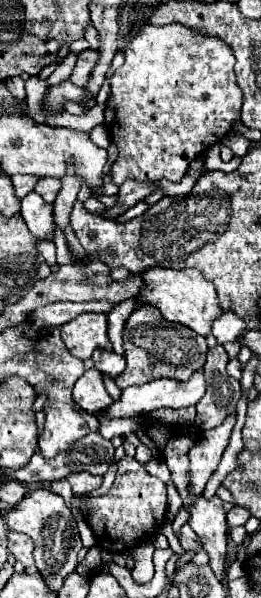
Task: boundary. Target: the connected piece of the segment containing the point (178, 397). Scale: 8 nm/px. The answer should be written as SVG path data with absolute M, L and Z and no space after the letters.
M197 370L187 382L161 378L161 380L141 384L141 386L125 388L123 394L121 394L121 400L115 400L101 416L103 418L133 418L133 416L149 414L149 412L153 412L157 408L175 408L175 410L179 410L179 408L195 406L203 398L205 390L207 390L207 382L205 382L205 376L203 376L203 370Z

